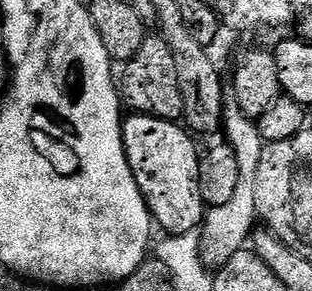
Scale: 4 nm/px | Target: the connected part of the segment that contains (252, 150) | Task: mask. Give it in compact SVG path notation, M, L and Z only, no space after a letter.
M231 107L226 110L221 129L224 134L227 132L226 142L236 152L237 164L239 164L239 182L237 182L237 189L235 189L228 203L212 207L204 214L203 223L199 229L202 261L213 271L217 271L239 249L244 248L256 228L258 220L256 175L265 144L263 137L260 135L258 124L244 113L240 113L238 108Z

